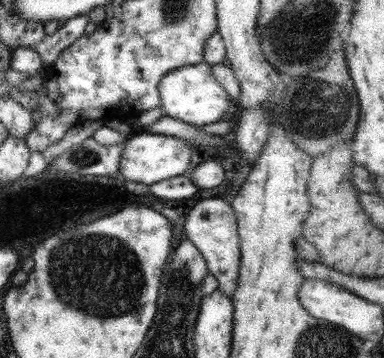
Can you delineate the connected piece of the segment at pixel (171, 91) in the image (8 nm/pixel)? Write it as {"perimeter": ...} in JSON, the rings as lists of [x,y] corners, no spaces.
{"perimeter":[[[199,62],[166,73],[157,87],[162,114],[198,127],[215,123],[227,116],[235,102],[231,101],[226,92],[217,84],[210,67],[209,64]]]}

